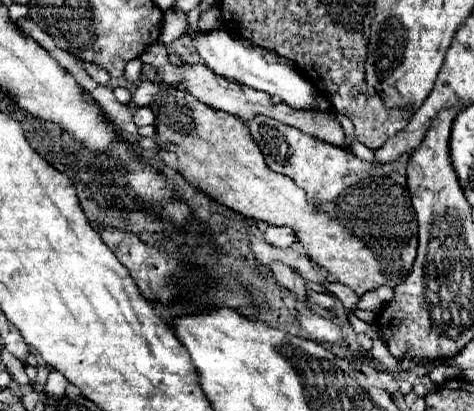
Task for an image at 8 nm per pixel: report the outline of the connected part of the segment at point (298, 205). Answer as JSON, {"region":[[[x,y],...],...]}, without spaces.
{"region":[[[186,89],[162,91],[150,107],[156,115],[160,143],[168,151],[174,151],[178,155],[180,173],[186,179],[190,179],[200,191],[206,191],[218,203],[234,209],[242,217],[254,219],[258,223],[268,223],[268,225],[292,227],[292,231],[296,231],[296,241],[304,247],[310,261],[322,267],[330,275],[330,279],[350,287],[352,291],[356,291],[356,295],[372,291],[380,285],[396,287],[406,279],[416,257],[418,223],[416,223],[414,207],[410,203],[404,175],[390,173],[382,177],[364,179],[348,187],[336,201],[314,207],[306,201],[306,193],[292,179],[268,169],[268,165],[264,163],[264,155],[260,153],[258,145],[252,141],[252,135],[246,123],[238,115],[216,111],[200,103]]]}

